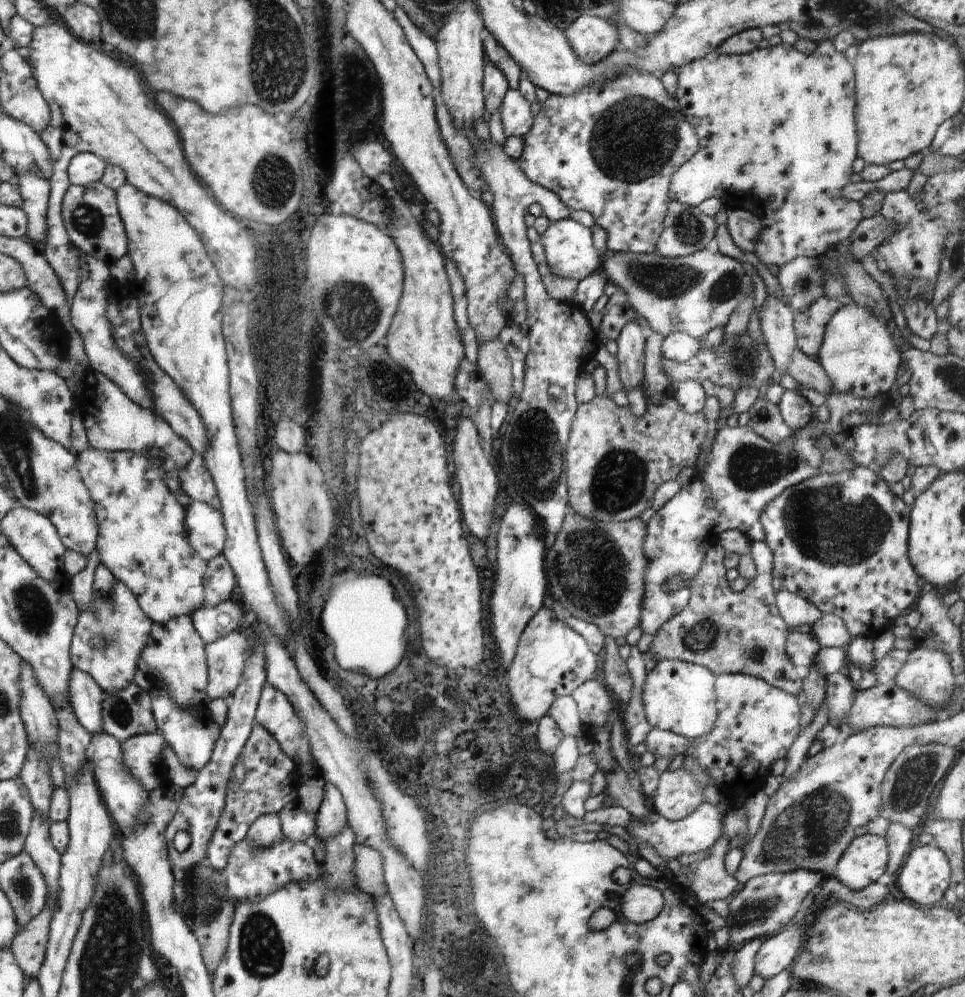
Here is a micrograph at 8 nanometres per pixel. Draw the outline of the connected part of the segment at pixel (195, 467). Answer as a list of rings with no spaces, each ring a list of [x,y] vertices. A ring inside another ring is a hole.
[[[193,455],[190,462],[179,470],[179,481],[182,493],[192,501],[202,501],[219,510],[221,502],[217,488],[202,455]]]

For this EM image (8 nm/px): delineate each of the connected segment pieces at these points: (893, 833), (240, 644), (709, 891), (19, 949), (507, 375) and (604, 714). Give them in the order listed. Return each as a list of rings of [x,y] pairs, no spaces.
[[[891,822],[885,835],[889,850],[889,859],[886,872],[879,878],[884,886],[890,886],[896,882],[896,876],[902,868],[902,862],[910,850],[912,844],[912,831],[909,831],[903,824]]]
[[[232,631],[228,636],[220,637],[205,645],[207,658],[207,695],[211,699],[230,698],[240,684],[246,661],[251,657],[251,648],[246,641],[246,632]]]
[[[722,835],[714,846],[710,849],[710,855],[702,861],[697,861],[689,865],[694,876],[692,876],[691,890],[695,894],[697,901],[704,906],[710,901],[725,900],[728,901],[734,896],[737,890],[740,888],[739,882],[732,875],[726,873],[724,867],[724,858],[731,849],[729,846],[729,838]]]
[[[48,891],[44,910],[22,926],[9,946],[13,950],[17,963],[24,970],[25,976],[29,978],[36,979],[45,962],[56,904],[57,899],[53,892]]]
[[[494,339],[479,346],[477,365],[491,390],[491,397],[502,404],[512,404],[515,400],[512,388],[511,360],[505,344]]]
[[[594,678],[581,684],[571,695],[576,701],[582,723],[599,729],[606,724],[613,696],[605,685]]]

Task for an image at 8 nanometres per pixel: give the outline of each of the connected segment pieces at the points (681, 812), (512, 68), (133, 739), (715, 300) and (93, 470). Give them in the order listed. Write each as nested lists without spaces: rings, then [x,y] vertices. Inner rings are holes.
[[[683,768],[664,771],[652,797],[652,810],[669,821],[679,821],[703,803],[703,788]]]
[[[485,28],[482,29],[481,39],[486,60],[504,73],[510,89],[517,89],[519,87],[519,76],[522,74],[521,68],[495,39],[495,36],[492,36]]]
[[[159,732],[134,735],[121,741],[125,769],[147,792],[162,783],[159,773],[165,770],[164,745],[165,738]]]
[[[707,249],[683,257],[606,252],[601,268],[608,282],[626,293],[629,305],[644,318],[648,328],[663,337],[676,331],[700,340],[712,328],[724,327],[741,300],[753,292],[752,279],[741,262]]]
[[[84,447],[84,450],[76,453],[77,464],[76,468],[80,473],[82,482],[89,490],[92,501],[94,502],[94,512],[96,522],[100,529],[100,538],[97,540],[97,549],[100,562],[106,565],[106,568],[114,575],[116,581],[122,581],[126,588],[134,592],[137,597],[138,604],[141,605],[142,612],[150,617],[154,623],[165,623],[168,620],[176,618],[180,615],[191,616],[193,611],[200,608],[204,596],[204,587],[202,586],[203,576],[207,569],[207,562],[190,546],[187,541],[187,528],[185,527],[185,508],[176,501],[167,484],[162,478],[166,472],[160,470],[161,462],[154,460],[153,454],[150,451],[120,451],[106,452],[105,450],[93,449],[92,447]]]

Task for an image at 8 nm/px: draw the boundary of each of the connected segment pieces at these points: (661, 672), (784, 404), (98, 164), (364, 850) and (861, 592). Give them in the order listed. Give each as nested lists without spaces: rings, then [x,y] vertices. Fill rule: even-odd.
[[[664,659],[650,664],[642,687],[643,711],[648,724],[689,739],[708,734],[718,716],[715,677],[708,668],[684,661]]]
[[[784,389],[777,407],[788,428],[795,432],[802,430],[814,417],[815,408],[799,391]]]
[[[81,153],[69,162],[68,175],[72,185],[88,187],[104,178],[107,164],[94,153]]]
[[[355,843],[355,884],[370,896],[387,892],[387,886],[383,875],[383,858],[372,847]]]
[[[858,465],[852,470],[845,470],[839,473],[818,473],[815,477],[803,480],[796,486],[787,488],[774,500],[771,500],[760,513],[760,524],[762,525],[765,543],[772,551],[773,556],[773,578],[782,580],[782,589],[786,589],[792,594],[799,594],[802,598],[809,600],[823,615],[836,615],[844,620],[846,628],[852,638],[866,637],[875,640],[881,632],[892,628],[894,621],[910,606],[916,606],[920,597],[920,587],[918,587],[918,573],[914,570],[913,564],[908,558],[908,537],[909,518],[911,507],[906,506],[901,497],[894,495],[889,484],[872,470]]]

